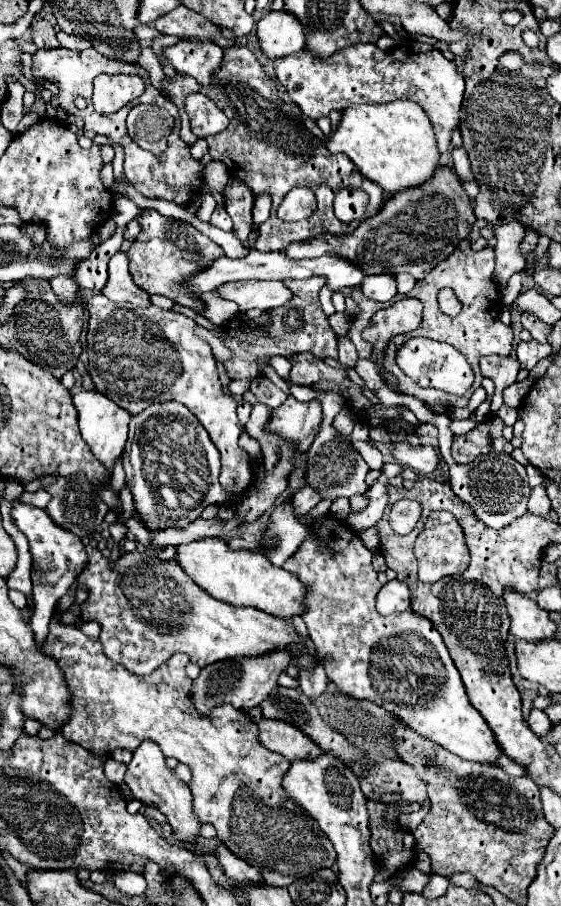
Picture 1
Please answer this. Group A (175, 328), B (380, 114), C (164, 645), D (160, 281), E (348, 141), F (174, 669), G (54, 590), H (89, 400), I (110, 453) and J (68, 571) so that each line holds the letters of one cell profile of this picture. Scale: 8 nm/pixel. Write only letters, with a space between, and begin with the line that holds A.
A
B E
C
D
F
G J
H I

